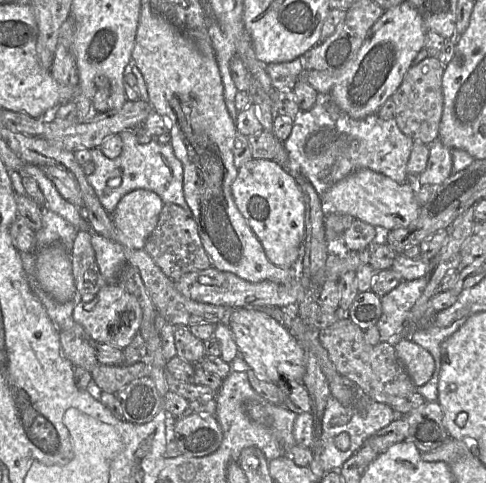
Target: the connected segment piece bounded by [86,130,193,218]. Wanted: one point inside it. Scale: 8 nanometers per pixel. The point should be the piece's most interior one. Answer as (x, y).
(153, 166)

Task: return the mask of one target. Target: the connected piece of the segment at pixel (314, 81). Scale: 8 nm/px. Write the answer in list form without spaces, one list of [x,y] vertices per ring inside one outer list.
[[[408,2],[384,11],[369,30],[357,55],[335,71],[303,70],[298,81],[311,85],[318,93],[329,94],[350,117],[363,119],[378,113],[381,106],[400,86],[412,61],[424,48],[427,30],[419,12]]]

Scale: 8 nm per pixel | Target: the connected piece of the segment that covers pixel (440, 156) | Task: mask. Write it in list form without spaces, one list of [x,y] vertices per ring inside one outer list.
[[[439,139],[431,145],[426,169],[419,175],[420,186],[431,184],[440,185],[453,173],[451,149],[446,147]]]

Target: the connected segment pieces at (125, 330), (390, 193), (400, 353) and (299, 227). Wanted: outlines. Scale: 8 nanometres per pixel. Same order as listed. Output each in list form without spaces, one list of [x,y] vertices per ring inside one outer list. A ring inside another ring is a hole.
[[[108,283],[89,302],[77,296],[73,318],[77,324],[84,328],[90,340],[124,350],[132,342],[136,334],[140,333],[142,308],[138,300],[120,284]],[[125,311],[132,312],[134,315],[134,319],[130,325],[121,324],[120,314]]]
[[[370,169],[357,170],[336,182],[321,196],[321,201],[324,215],[347,214],[376,227],[380,232],[407,227],[417,219],[421,209],[412,185],[397,183]]]
[[[401,338],[394,345],[395,353],[415,386],[426,384],[434,371],[432,355],[408,338]]]
[[[255,159],[238,169],[232,185],[235,203],[260,240],[267,258],[281,268],[295,269],[301,281],[304,258],[305,203],[295,178],[273,160]]]

